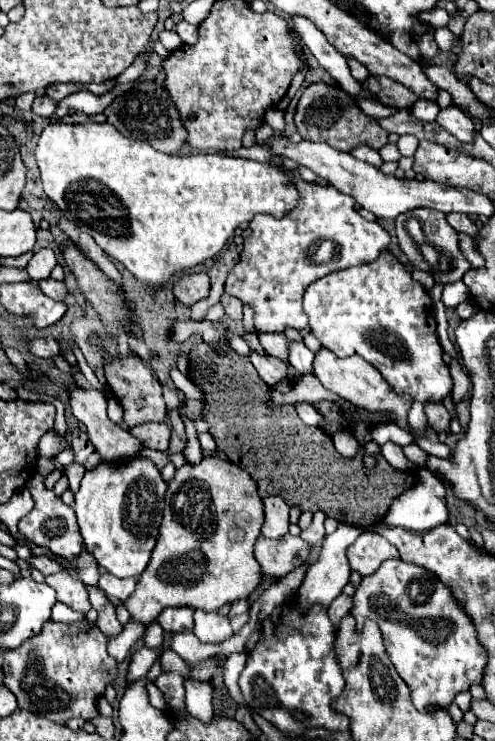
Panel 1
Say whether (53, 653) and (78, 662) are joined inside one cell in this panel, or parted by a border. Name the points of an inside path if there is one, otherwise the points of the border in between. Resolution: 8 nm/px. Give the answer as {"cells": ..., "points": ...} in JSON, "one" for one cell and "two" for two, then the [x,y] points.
{"cells":"one","points":[[66,656]]}

